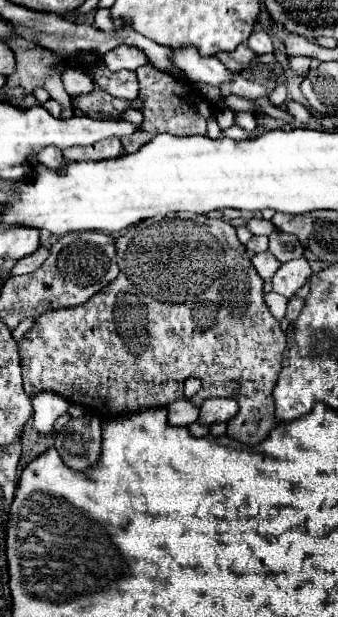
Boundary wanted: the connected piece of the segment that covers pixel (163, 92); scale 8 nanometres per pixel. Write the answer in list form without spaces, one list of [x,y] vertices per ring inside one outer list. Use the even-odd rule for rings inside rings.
[[[149,64],[137,68],[137,80],[139,80],[139,96],[137,100],[143,102],[143,122],[137,128],[137,132],[121,138],[123,154],[135,152],[141,144],[151,140],[159,132],[169,132],[175,136],[193,136],[193,134],[205,134],[207,122],[215,120],[215,112],[211,112],[205,104],[203,96],[197,96],[191,88],[177,82],[171,74],[161,72]],[[155,76],[155,78],[153,78]]]

